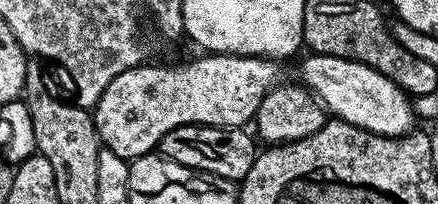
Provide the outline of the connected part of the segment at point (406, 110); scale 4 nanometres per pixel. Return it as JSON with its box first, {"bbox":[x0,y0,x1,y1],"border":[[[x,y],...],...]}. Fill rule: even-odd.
{"bbox":[300,54,416,136],"border":[[[308,54],[300,64],[300,76],[304,87],[315,93],[335,119],[345,120],[348,124],[379,136],[406,136],[413,131],[415,124],[412,123],[416,116],[412,113],[413,101],[408,93],[390,82],[386,74],[378,74],[378,70],[362,62]]]}

